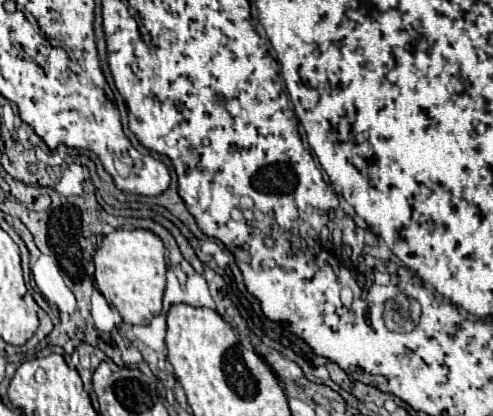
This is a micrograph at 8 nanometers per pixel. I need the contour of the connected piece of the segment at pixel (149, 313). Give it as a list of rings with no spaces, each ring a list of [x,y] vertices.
[[[115,230],[105,236],[95,250],[95,284],[111,306],[119,310],[129,324],[149,324],[163,308],[165,292],[165,246],[161,238],[149,230]]]

